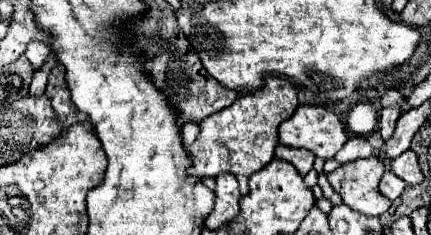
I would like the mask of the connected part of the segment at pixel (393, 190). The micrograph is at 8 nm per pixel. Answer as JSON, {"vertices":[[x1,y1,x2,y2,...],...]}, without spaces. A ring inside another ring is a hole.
{"vertices":[[386,170,384,176,382,176,382,182,380,182,380,192,390,198,390,200,396,200,406,188,406,182,402,178,398,178,392,170]]}

